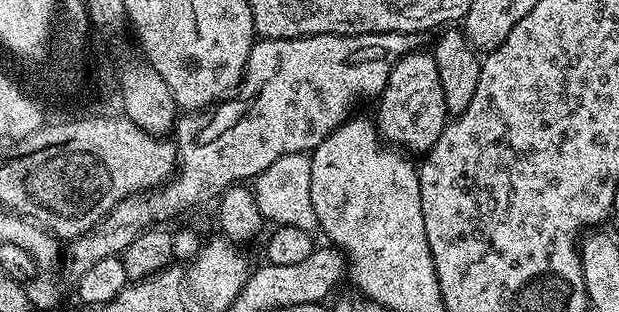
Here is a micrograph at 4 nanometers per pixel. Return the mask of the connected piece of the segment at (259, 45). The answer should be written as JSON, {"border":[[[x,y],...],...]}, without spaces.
{"border":[[[405,33],[256,38],[247,70],[233,97],[210,112],[212,115],[200,131],[195,127],[178,128],[179,165],[175,174],[150,194],[131,195],[121,201],[94,231],[86,231],[66,244],[68,277],[77,281],[97,261],[119,255],[133,245],[142,231],[206,199],[214,200],[232,185],[254,180],[278,158],[314,151],[332,131],[352,118],[359,99],[374,100],[382,95],[393,65],[402,55],[416,50],[415,41],[415,35]]]}

